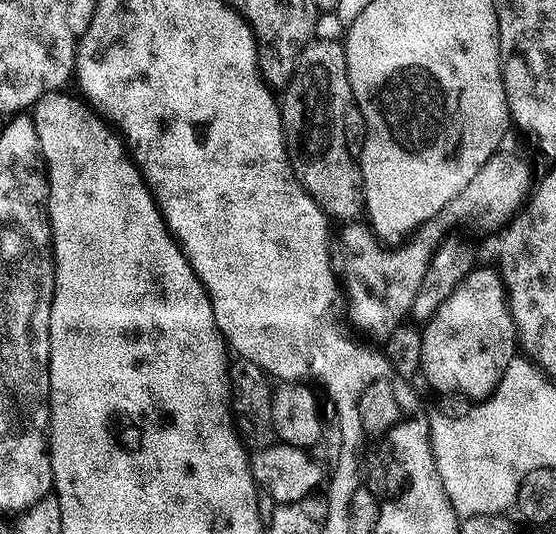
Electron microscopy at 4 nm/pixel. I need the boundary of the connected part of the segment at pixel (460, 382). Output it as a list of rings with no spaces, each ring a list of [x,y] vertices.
[[[474,267],[462,279],[462,283],[450,291],[450,299],[446,299],[446,303],[442,303],[442,307],[438,307],[438,311],[434,311],[432,318],[423,326],[420,373],[436,388],[437,394],[461,393],[469,399],[483,399],[495,391],[496,384],[517,353],[516,324],[508,306],[504,278],[501,277],[499,268]]]

